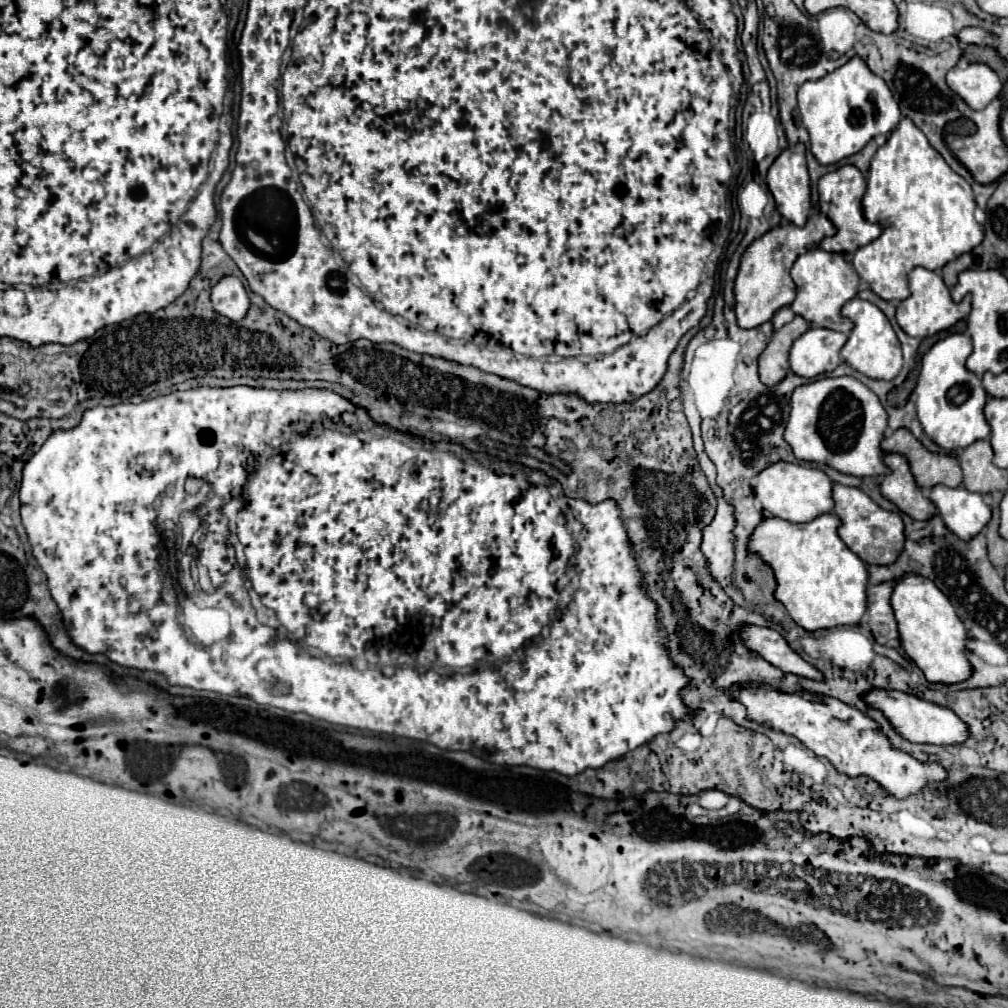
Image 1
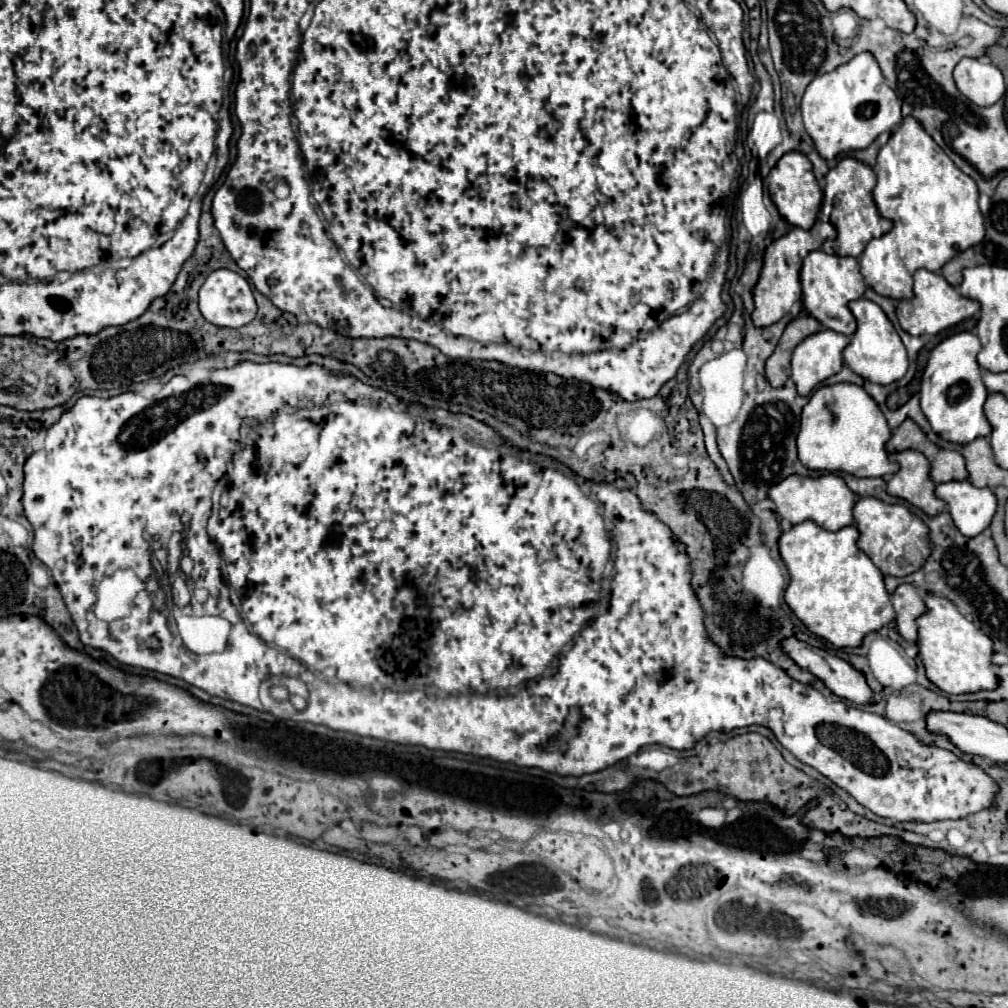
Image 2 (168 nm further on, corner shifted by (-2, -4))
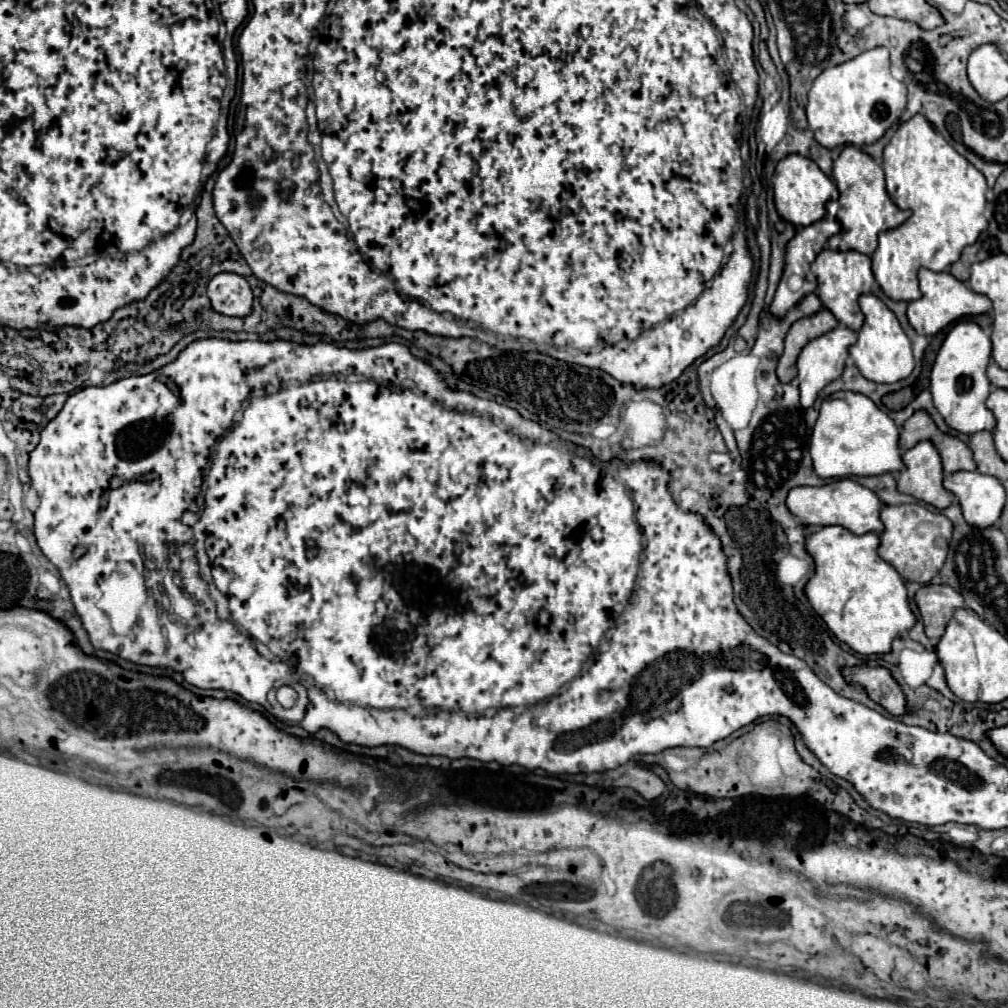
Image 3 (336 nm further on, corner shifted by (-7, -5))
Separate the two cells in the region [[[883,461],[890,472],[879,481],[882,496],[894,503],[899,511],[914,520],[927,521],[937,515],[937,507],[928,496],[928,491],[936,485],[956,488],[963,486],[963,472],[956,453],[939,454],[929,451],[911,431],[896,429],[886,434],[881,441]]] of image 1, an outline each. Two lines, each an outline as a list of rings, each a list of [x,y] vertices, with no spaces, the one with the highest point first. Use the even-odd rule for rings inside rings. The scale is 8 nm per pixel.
[[[896,429],[881,441],[884,453],[900,453],[908,458],[914,480],[928,492],[936,485],[956,488],[963,486],[963,472],[956,453],[939,454],[929,451],[911,431]]]
[[[884,453],[883,461],[890,472],[879,481],[882,496],[914,520],[927,521],[937,515],[928,493],[914,480],[908,458],[900,453]]]

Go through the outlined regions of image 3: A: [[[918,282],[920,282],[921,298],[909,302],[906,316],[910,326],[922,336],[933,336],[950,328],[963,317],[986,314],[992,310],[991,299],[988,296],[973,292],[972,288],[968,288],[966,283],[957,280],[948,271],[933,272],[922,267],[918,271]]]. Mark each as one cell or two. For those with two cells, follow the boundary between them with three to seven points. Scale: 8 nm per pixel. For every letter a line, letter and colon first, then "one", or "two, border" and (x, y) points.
A: one

